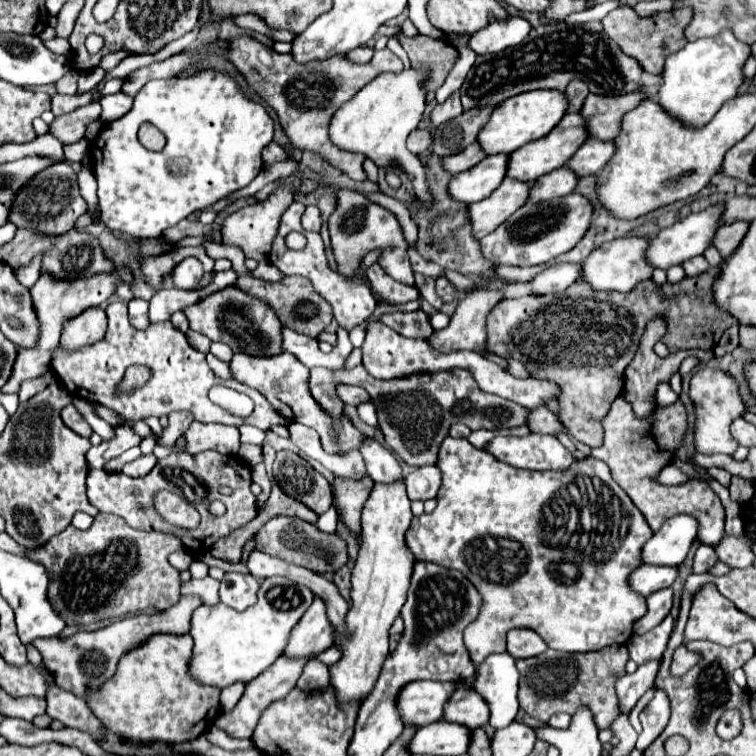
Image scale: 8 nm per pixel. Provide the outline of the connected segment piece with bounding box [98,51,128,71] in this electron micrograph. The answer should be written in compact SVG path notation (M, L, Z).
M116 51L116 53L108 53L102 61L100 61L100 69L104 69L104 71L110 71L110 69L114 69L124 57L128 55L128 51Z

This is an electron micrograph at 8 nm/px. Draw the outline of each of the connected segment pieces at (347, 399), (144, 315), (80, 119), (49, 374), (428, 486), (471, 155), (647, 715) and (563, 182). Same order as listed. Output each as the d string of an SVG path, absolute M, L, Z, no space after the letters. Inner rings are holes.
M336 385L336 393L348 405L358 405L358 403L370 399L362 387L352 387L352 385Z
M130 299L128 301L128 311L130 311L130 323L132 327L144 331L150 327L150 319L148 319L148 301L146 299Z
M92 101L86 107L78 107L72 113L66 115L58 115L50 125L48 125L48 133L52 133L60 143L68 145L68 143L76 143L78 139L84 137L86 131L86 123L96 119L100 115L100 103Z
M48 369L42 377L38 377L38 379L34 379L34 381L24 381L22 385L20 385L20 403L22 401L26 401L26 399L30 399L32 395L36 395L38 391L42 391L42 389L46 389L50 383L54 383L56 381L56 377L54 377L54 371L52 369Z
M418 467L406 477L410 501L434 499L440 487L440 471L436 467Z
M472 143L466 149L462 149L462 153L456 153L456 155L450 155L450 157L442 157L442 169L446 173L450 173L450 175L456 175L456 173L462 173L462 171L474 167L484 157L486 155L478 149L478 143Z
M656 691L654 699L639 714L639 719L644 731L640 733L640 737L636 741L636 749L644 751L662 733L662 729L666 729L666 725L670 721L668 695L664 691Z
M560 167L554 169L542 177L538 177L534 181L534 185L530 187L530 199L532 201L550 201L554 197L564 197L566 193L570 193L576 187L578 177L574 173L570 173L570 169Z

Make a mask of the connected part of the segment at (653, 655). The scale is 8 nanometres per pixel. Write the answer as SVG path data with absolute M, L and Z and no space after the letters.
M668 615L660 625L656 625L648 633L632 635L630 641L626 643L626 647L630 651L630 659L636 661L638 665L642 665L644 661L650 661L650 659L660 659L660 655L666 649L668 637L672 633L672 625L674 625L674 619L672 619L672 615Z

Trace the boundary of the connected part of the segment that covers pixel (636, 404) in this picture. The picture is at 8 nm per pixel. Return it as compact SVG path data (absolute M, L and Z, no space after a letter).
M654 319L650 321L650 325L646 327L644 335L642 335L642 343L640 349L634 357L634 361L626 367L626 385L622 391L622 397L626 397L626 401L630 401L634 415L636 417L646 417L646 413L650 413L650 409L654 409L654 399L656 399L656 389L660 383L668 383L670 377L679 370L680 363L689 356L697 357L701 363L706 363L714 357L713 351L704 351L701 349L683 350L662 358L654 353L654 343L662 339L666 331L666 323L662 319Z

